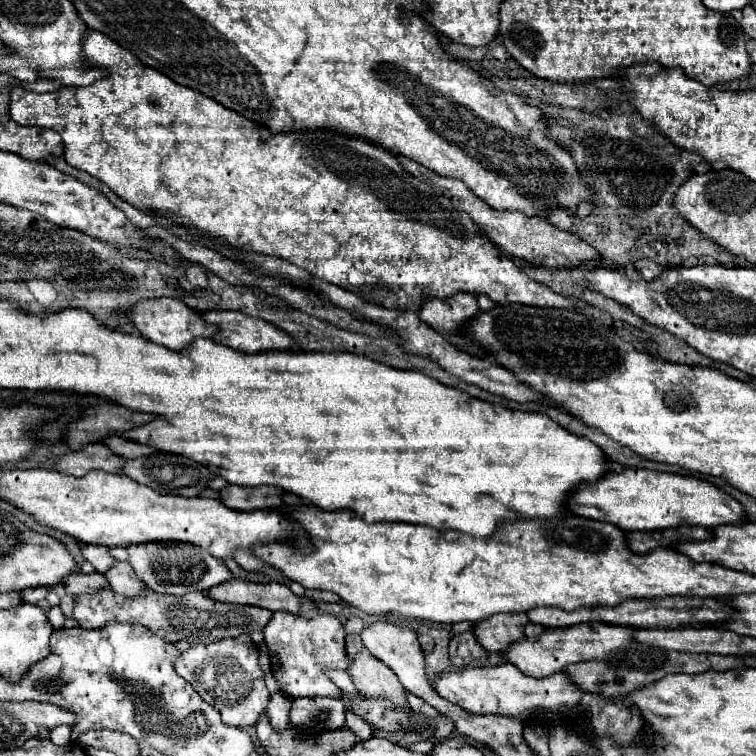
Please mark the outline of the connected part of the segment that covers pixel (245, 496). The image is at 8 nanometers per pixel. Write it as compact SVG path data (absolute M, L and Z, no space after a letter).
M226 486L220 490L222 502L232 506L234 510L266 510L266 508L280 508L282 504L282 488L274 486Z

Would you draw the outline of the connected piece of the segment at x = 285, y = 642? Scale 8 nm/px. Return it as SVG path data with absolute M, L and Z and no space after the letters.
M276 612L264 628L264 644L272 662L272 674L284 696L290 700L304 696L342 698L342 690L326 676L328 670L346 670L346 666L350 666L346 630L338 618L330 614L302 618L290 612Z

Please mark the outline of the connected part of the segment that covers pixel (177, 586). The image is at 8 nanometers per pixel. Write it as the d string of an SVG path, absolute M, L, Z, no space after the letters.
M150 542L142 546L130 546L126 548L130 566L134 568L136 576L154 592L162 594L172 594L172 596L184 596L186 592L192 590L210 590L226 580L232 578L230 570L226 568L224 562L218 562L214 556L206 554L198 546L190 544L174 544L174 542Z

